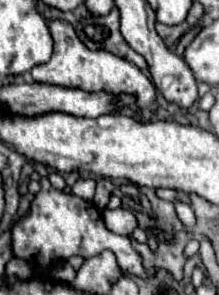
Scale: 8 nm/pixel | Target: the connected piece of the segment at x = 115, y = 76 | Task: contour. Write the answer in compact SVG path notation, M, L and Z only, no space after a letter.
M51 20L47 22L51 38L55 42L53 56L47 64L35 66L31 70L31 76L39 84L55 84L63 88L79 88L85 92L107 92L111 96L119 94L131 94L135 96L135 120L139 122L151 122L157 114L157 90L153 82L129 60L119 58L115 54L109 54L105 50L89 50L83 46L83 42L77 38L73 26L67 20Z

